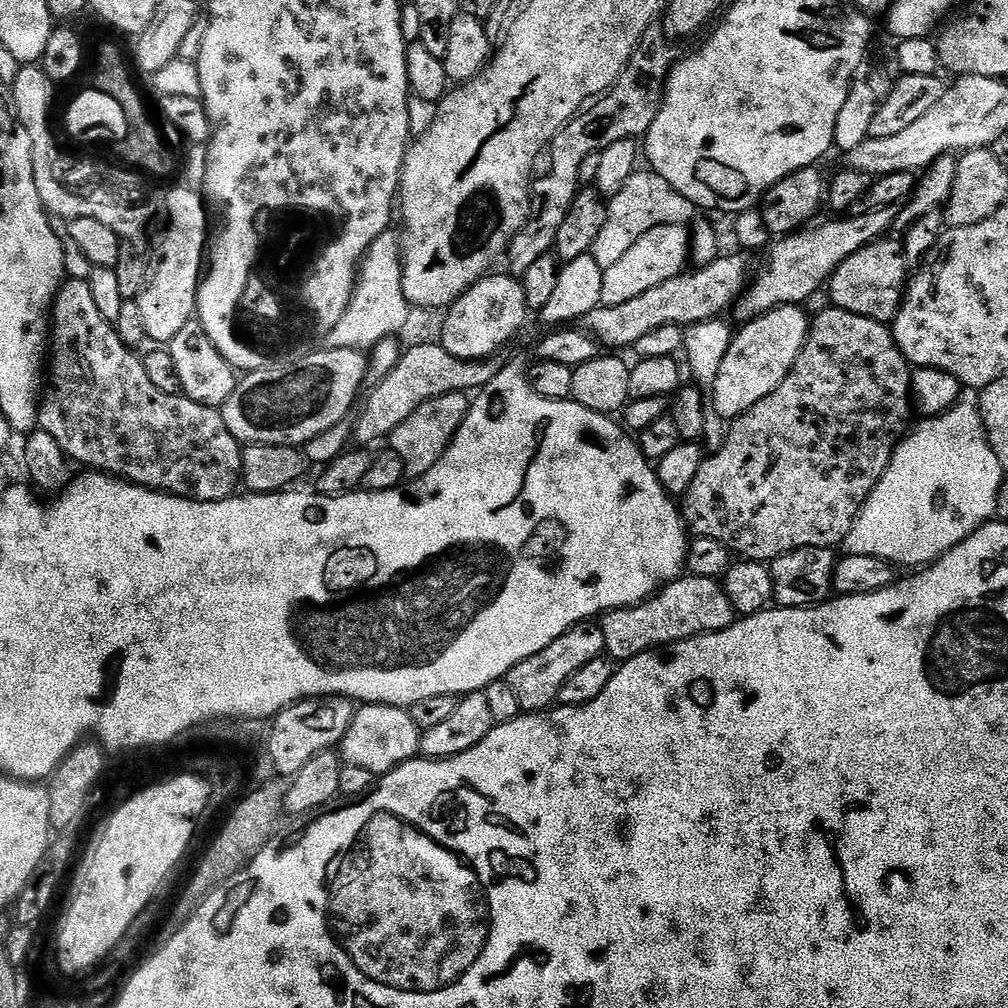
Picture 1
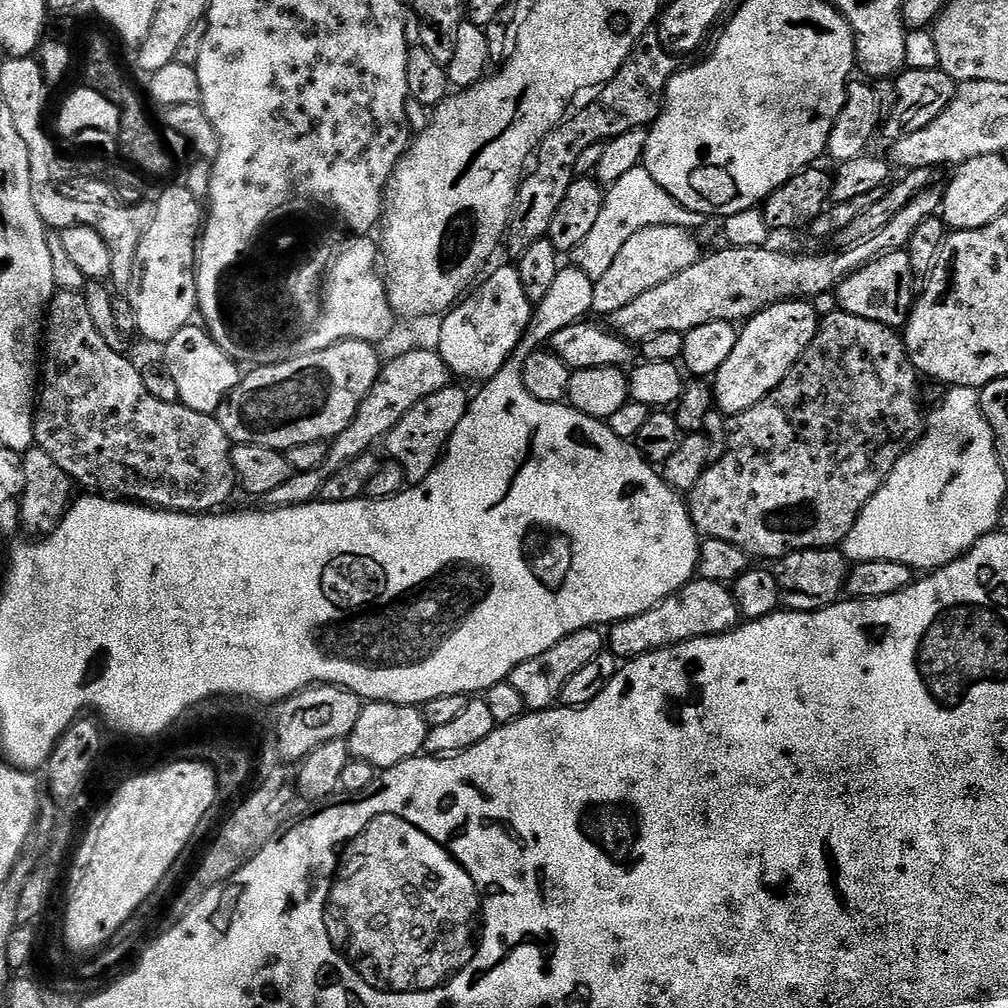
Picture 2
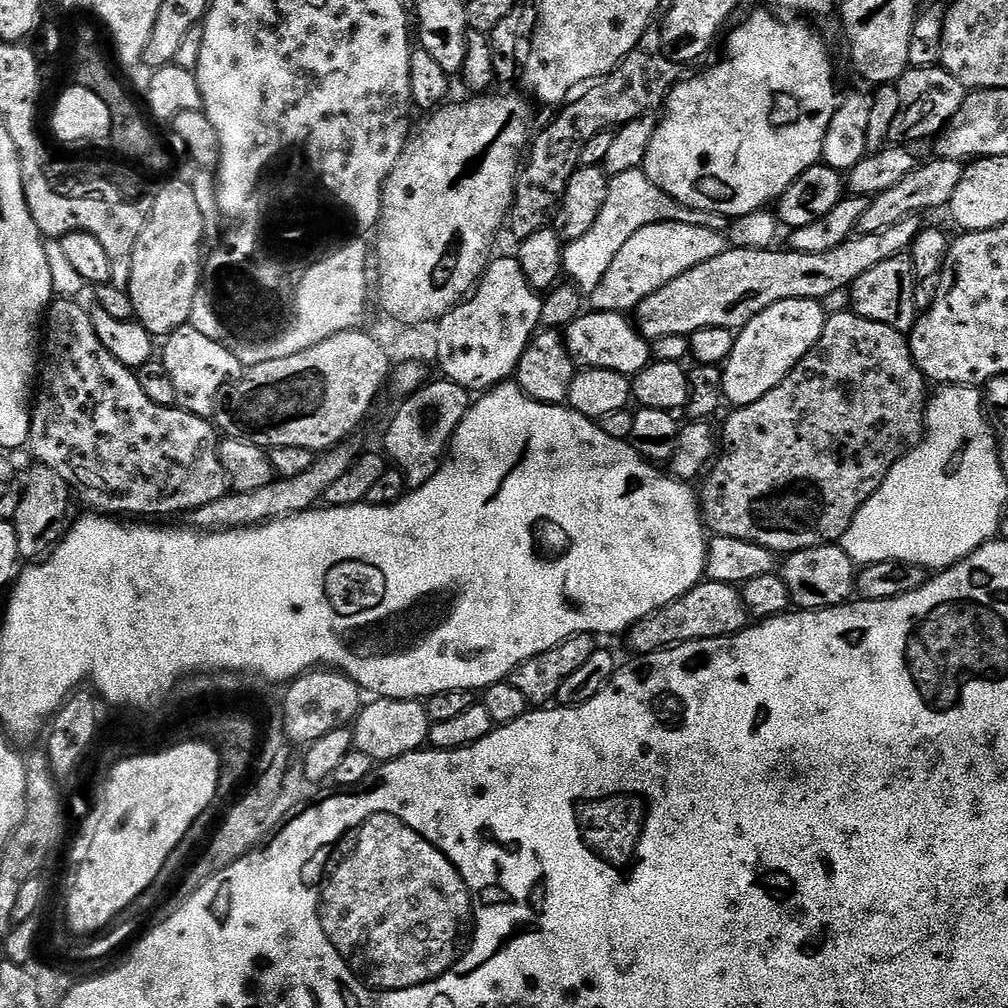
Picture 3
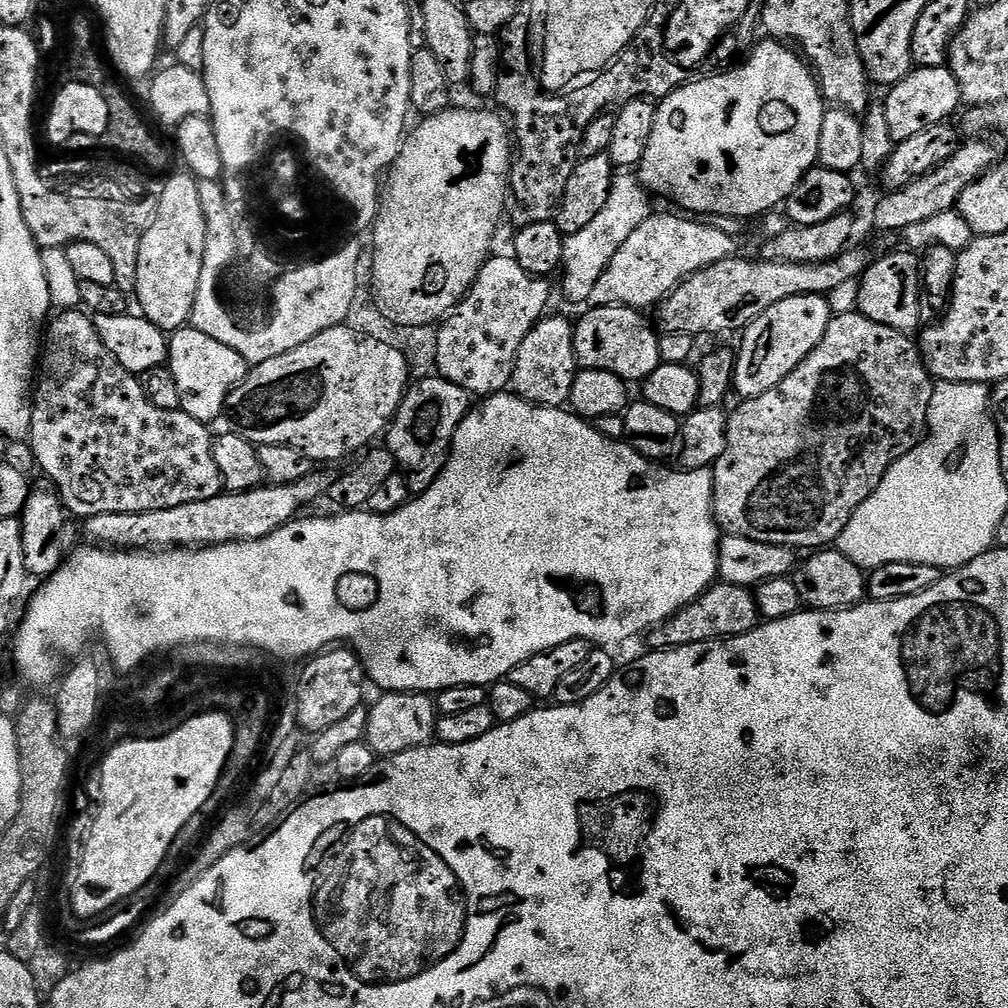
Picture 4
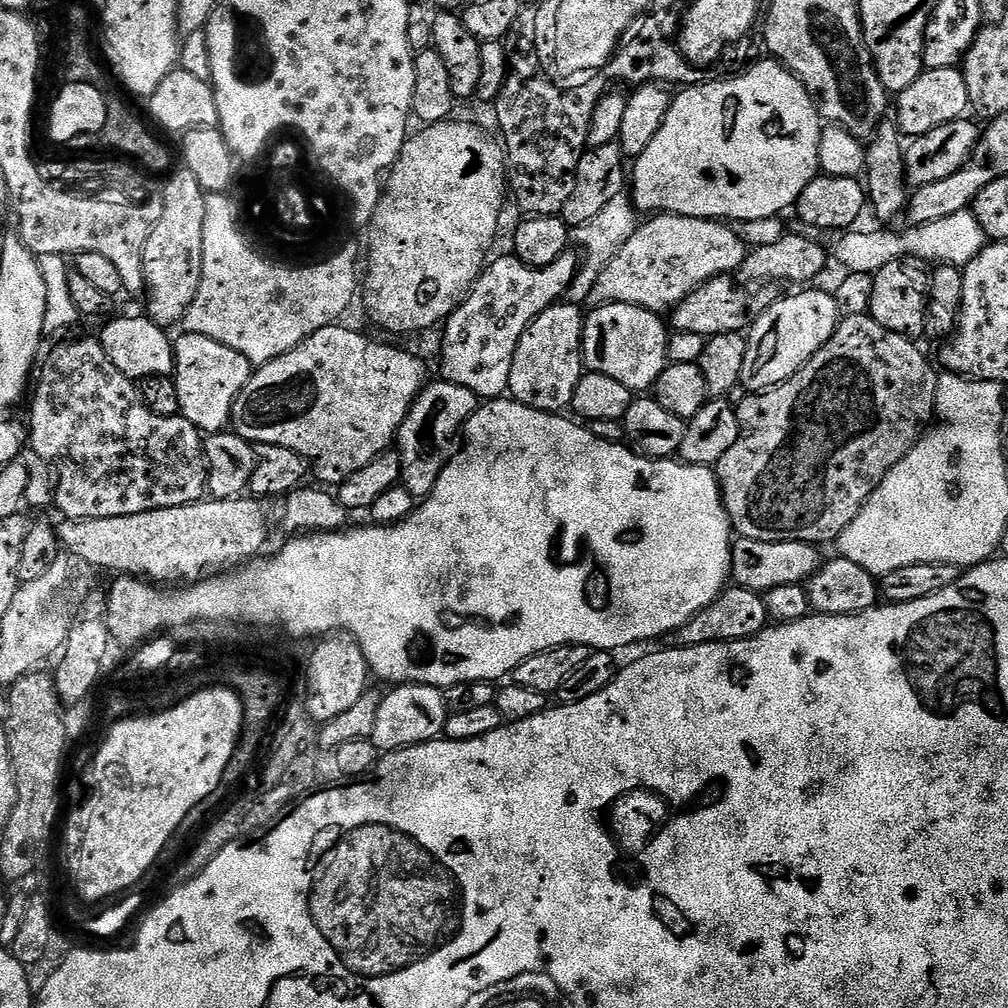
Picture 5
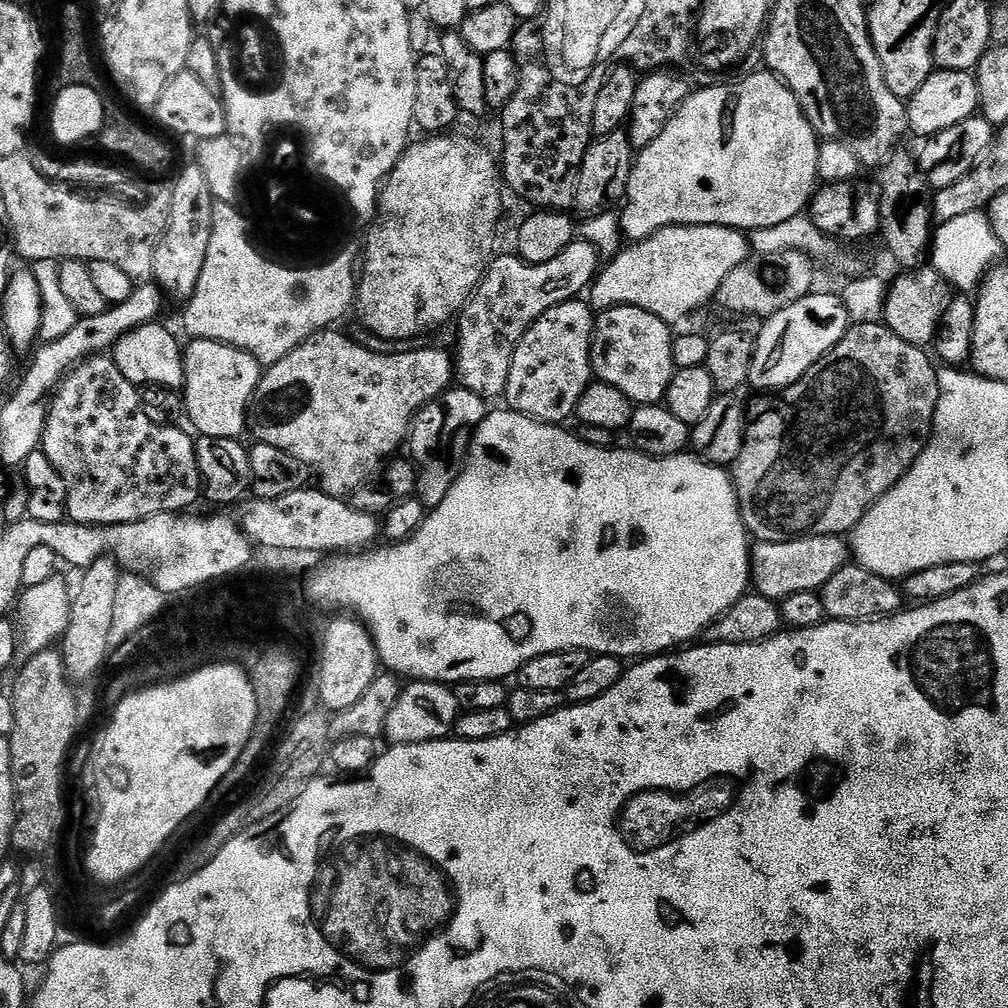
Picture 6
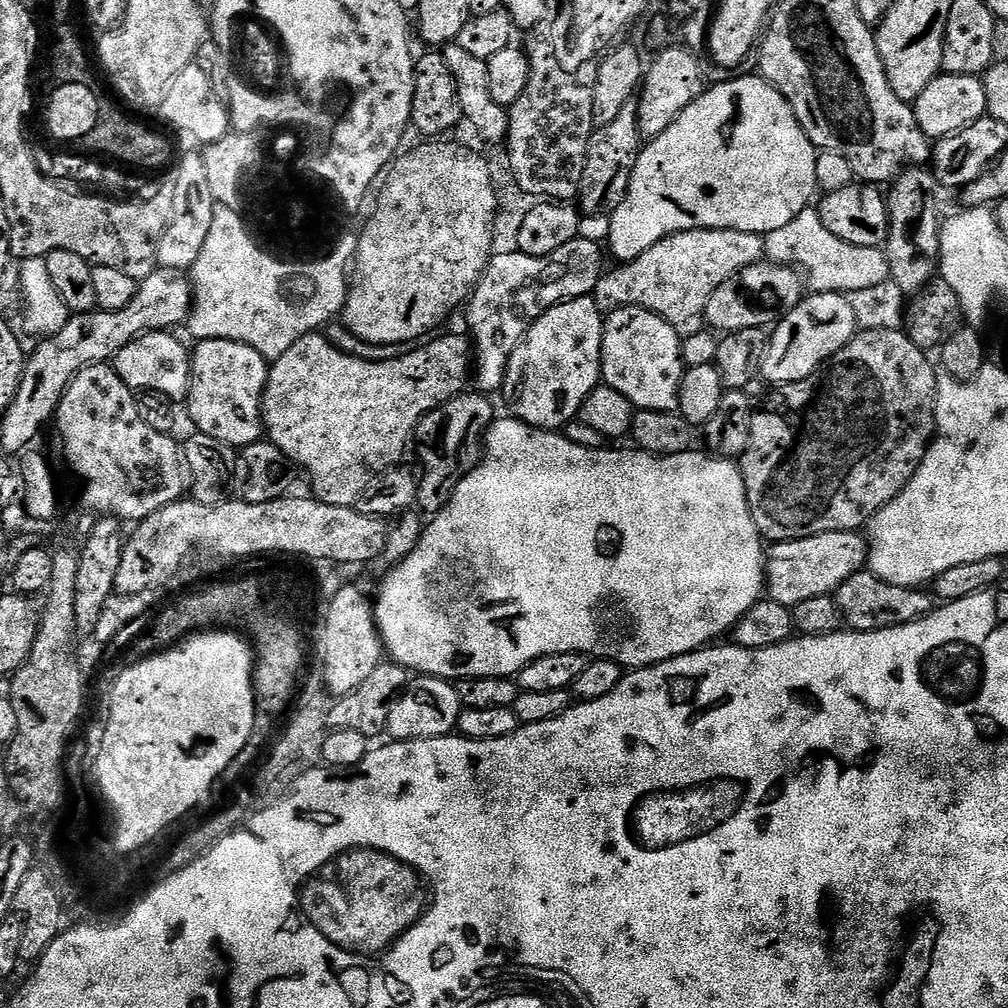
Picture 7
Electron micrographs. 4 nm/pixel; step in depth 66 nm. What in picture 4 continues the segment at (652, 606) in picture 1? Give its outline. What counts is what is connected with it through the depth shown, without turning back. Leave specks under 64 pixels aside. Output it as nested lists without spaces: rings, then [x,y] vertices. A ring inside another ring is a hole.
[[[716,582],[697,600],[690,602],[690,606],[686,606],[663,624],[657,624],[651,629],[646,636],[649,644],[647,647],[652,650],[663,650],[690,646],[694,642],[728,640],[732,636],[741,636],[754,630],[761,620],[753,589]]]

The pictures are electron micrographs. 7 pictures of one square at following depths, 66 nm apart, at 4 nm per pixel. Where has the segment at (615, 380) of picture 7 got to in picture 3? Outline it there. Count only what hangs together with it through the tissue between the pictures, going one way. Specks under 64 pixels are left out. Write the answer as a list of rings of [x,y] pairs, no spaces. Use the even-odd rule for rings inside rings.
[[[585,311],[567,325],[563,338],[564,345],[568,347],[573,361],[581,369],[614,370],[618,374],[631,378],[639,374],[647,364],[653,363],[654,360],[650,341],[636,329],[635,323],[622,312]]]

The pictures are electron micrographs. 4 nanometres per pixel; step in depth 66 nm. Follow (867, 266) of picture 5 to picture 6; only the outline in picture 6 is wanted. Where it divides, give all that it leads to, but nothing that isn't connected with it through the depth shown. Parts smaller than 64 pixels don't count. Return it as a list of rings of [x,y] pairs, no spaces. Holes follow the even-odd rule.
[[[983,211],[961,214],[935,229],[930,245],[930,264],[937,268],[957,293],[972,294],[980,287],[991,265],[1001,259],[1000,240]]]

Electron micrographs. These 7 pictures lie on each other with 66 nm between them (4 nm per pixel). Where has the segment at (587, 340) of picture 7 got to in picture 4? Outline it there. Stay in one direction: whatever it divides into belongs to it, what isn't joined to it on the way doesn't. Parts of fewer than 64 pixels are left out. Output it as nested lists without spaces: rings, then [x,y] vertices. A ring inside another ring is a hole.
[[[548,314],[526,334],[522,346],[518,346],[518,358],[510,385],[515,395],[532,404],[543,404],[545,408],[558,408],[568,404],[574,378],[578,371],[573,321],[564,316]]]

